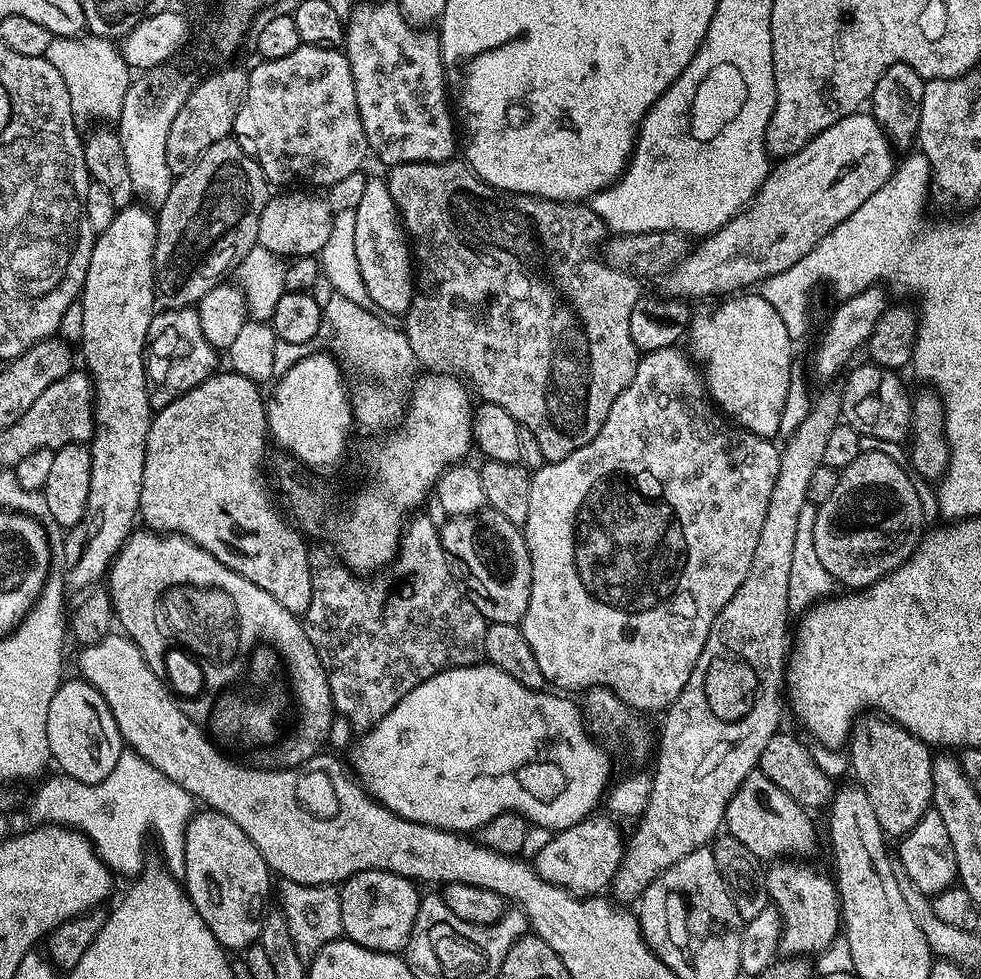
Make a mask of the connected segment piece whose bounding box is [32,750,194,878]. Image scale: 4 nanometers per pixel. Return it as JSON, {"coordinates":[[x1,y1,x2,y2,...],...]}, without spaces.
{"coordinates":[[131,750,121,751,114,770,97,784,83,784,63,774,55,775,37,790,32,800,32,816,37,825,59,824,76,829,87,836,106,867,113,873,132,877,145,867,144,839,148,832,153,832,168,863,167,871,173,877,183,877,186,830,194,815,194,800,187,790,167,780,153,764,147,764]]}

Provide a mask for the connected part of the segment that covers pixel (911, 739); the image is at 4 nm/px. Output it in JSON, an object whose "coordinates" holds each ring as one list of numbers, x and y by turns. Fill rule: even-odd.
{"coordinates":[[864,714,853,727,850,737,850,768,854,774,856,771,855,783,864,789,874,806,874,814,878,814,880,829,889,837,907,836,930,808,934,756,928,752,931,752,929,745,888,718]]}

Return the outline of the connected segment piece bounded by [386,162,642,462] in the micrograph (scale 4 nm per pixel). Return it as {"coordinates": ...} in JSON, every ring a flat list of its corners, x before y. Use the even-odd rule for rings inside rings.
{"coordinates":[[400,163,391,165,386,172,390,198,394,198,396,210,399,212,407,235,410,237,413,253,419,266,418,280,419,283,420,280,424,283,422,288,426,291,415,293,411,307,404,314,404,319,406,319,405,336,410,342,410,348,415,354,417,363,425,371,435,375,462,375,463,379,474,389,474,392,474,387,476,387,477,393,475,392,475,395,477,397,480,395,481,401,502,406,502,410,506,410,511,416,516,417,517,424,528,428,530,434,534,434,534,438,538,438,538,446,542,446,545,461,565,460,570,454,574,454,574,450,589,444,598,434,598,430,602,430,602,422,606,422,606,418,610,414,610,406,614,406,618,394,622,394,622,390,626,390,626,386,630,386,630,382,638,370,642,353,636,348,634,339,631,338,628,314,634,311,635,304,642,297,642,292,630,290,630,292,622,294,622,298,616,298,618,296,616,292,612,294,610,290,584,290,580,286,580,280,578,280,578,284,576,284,576,280,572,280,572,252,576,249,572,245,572,224,584,224,584,220,590,216,591,207,587,203,561,202,557,208,550,210,550,200,548,200,548,208,544,206,544,222,542,220,538,222,538,232,540,232,538,244,540,246,526,248,524,244,514,242,516,234,512,230,510,230,510,234,501,233,498,230,498,216,494,216,494,218,486,216,488,214,486,200,488,200,488,191,491,187,471,171,467,163,456,163],[504,240,508,240,506,248,496,246]]}

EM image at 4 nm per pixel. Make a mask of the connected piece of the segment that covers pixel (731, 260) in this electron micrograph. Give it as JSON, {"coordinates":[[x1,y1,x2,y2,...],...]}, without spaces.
{"coordinates":[[857,110,851,115,834,122,829,129,822,130,803,148,785,155,780,165,769,171,755,200,744,211,739,212,726,226,711,236,703,237,679,264,671,269,668,276,667,295,672,298,686,296,720,296,748,290,751,284,759,285,768,276,789,270,802,259,828,232,834,230,854,210,881,188,892,177,898,163,894,149,888,142,888,135,867,111]]}

